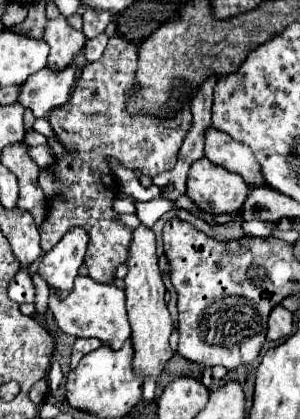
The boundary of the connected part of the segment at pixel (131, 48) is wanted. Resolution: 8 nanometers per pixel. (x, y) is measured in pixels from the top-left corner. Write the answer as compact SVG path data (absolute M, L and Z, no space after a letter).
M115 34L101 58L85 66L69 102L49 112L49 124L59 142L69 148L70 156L56 159L55 164L42 169L39 176L39 184L47 198L47 218L39 228L41 248L49 252L73 226L87 228L91 240L85 264L89 276L103 284L113 280L113 270L125 262L131 242L131 228L119 224L111 208L117 196L117 184L105 158L115 158L125 168L139 168L145 176L153 178L175 166L183 136L187 136L187 128L191 128L191 98L185 92L185 80L173 80L173 90L165 106L169 116L127 112L127 102L137 92L137 58L137 44Z

